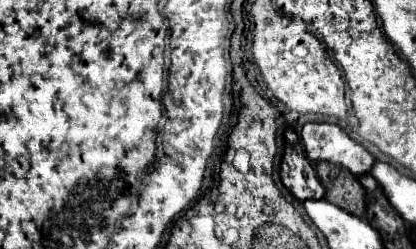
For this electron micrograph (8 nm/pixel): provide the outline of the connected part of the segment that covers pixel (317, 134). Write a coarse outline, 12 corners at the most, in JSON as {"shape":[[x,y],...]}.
{"shape":[[307,123],[309,159],[339,163],[355,175],[375,163],[339,125]]}

